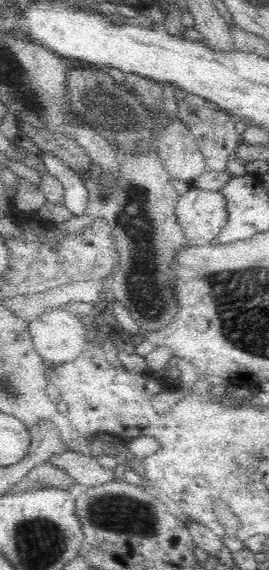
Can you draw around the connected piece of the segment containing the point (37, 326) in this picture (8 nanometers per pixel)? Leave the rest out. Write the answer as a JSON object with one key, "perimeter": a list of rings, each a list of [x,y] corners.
{"perimeter":[[[64,309],[39,314],[28,323],[28,330],[42,358],[56,365],[76,360],[86,342],[87,327],[79,317]]]}

